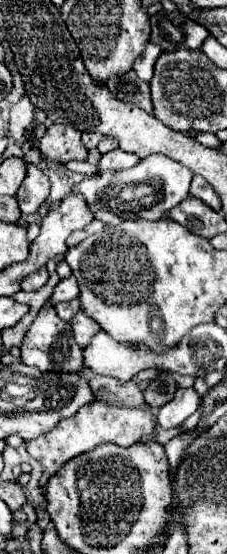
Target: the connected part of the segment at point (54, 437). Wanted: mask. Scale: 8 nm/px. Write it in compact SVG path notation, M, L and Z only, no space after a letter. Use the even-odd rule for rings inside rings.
M93 402L93 404L79 408L75 416L59 420L59 424L51 432L27 442L27 452L37 462L41 462L45 470L43 472L43 484L45 484L51 478L51 474L55 474L67 460L83 452L89 452L105 442L113 442L117 446L131 446L139 442L143 436L149 436L153 432L153 424L155 422L151 420L151 416L143 410L131 410L123 406L109 406L103 402Z

